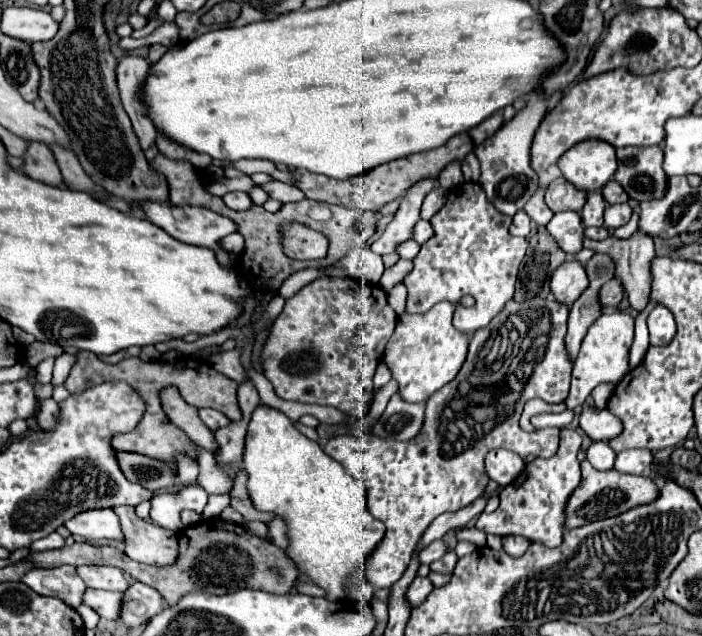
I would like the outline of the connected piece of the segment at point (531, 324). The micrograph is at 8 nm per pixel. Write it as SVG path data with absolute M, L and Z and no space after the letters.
M532 298L524 302L510 300L504 310L486 326L474 332L470 340L468 358L458 372L458 378L444 386L426 404L426 422L422 434L410 442L386 440L374 434L364 438L358 436L336 436L328 440L324 452L338 460L350 474L362 480L368 488L368 508L370 512L386 524L386 538L378 544L370 562L366 562L366 576L374 588L390 588L398 578L402 578L414 546L422 536L422 530L440 516L442 512L456 512L466 508L476 498L484 494L488 476L484 472L484 458L494 448L506 448L518 452L522 458L536 454L540 458L550 458L558 450L560 428L544 428L542 432L524 432L518 426L524 404L530 398L542 398L548 404L560 404L566 400L570 390L572 362L566 352L566 322L570 308L552 298Z

